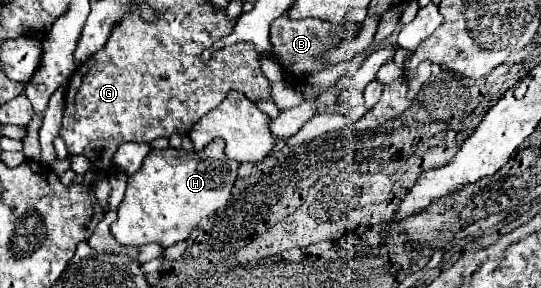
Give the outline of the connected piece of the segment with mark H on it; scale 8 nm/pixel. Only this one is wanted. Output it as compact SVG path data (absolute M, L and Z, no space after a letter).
M221 140L209 142L203 150L175 150L175 148L165 148L165 150L151 150L147 158L143 160L143 166L129 176L125 198L119 204L117 220L111 226L111 232L115 240L123 246L143 246L143 244L161 244L163 248L173 246L181 240L187 240L191 230L197 228L197 224L215 212L219 206L225 206L231 198L231 188L237 178L237 168L239 164L235 160L229 160L223 152Z

